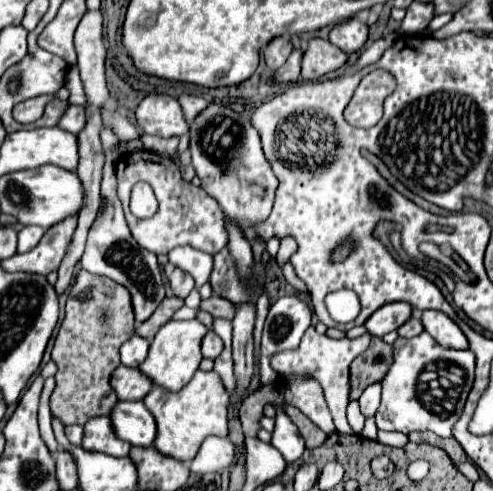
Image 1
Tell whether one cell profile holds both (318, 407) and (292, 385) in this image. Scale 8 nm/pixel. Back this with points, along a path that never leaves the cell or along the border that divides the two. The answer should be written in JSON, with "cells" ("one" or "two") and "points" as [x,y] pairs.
{"cells":"one","points":[[308,396]]}

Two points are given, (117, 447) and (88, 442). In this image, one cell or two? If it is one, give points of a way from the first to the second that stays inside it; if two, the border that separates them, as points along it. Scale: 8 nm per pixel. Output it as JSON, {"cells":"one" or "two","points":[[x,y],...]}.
{"cells":"one","points":[[104,441]]}

